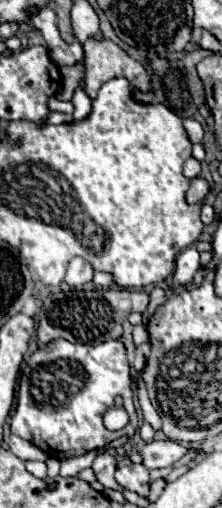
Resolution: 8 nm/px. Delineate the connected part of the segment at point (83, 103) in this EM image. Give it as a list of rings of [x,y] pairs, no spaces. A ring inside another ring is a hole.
[[[78,86],[78,90],[74,92],[74,98],[72,98],[72,104],[74,104],[74,120],[78,122],[78,120],[84,120],[88,114],[90,114],[90,110],[92,110],[92,100],[84,94],[84,90],[82,90],[82,86]]]

